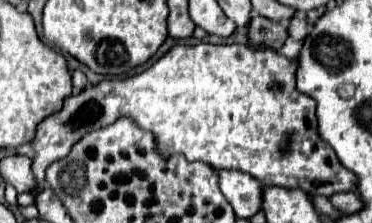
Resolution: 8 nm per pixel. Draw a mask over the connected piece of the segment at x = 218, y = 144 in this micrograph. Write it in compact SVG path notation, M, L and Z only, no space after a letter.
M196 44L196 46L172 46L156 64L152 64L148 70L144 70L142 74L136 74L136 76L130 76L130 78L124 78L124 80L102 80L94 86L88 86L84 88L82 92L78 94L72 94L64 100L64 106L62 110L50 114L48 118L44 118L38 128L36 128L36 136L34 140L30 142L32 150L34 150L34 156L32 156L32 172L36 176L36 182L38 182L38 188L36 190L30 190L30 192L22 192L18 194L18 204L20 206L28 206L28 204L34 204L34 198L36 198L36 192L40 188L44 188L44 170L54 162L54 160L60 160L64 156L68 156L68 152L72 150L72 146L84 136L88 134L90 130L100 130L108 124L114 124L118 118L130 118L134 120L142 130L150 132L154 136L154 142L156 142L156 152L162 154L162 156L174 156L174 154L184 154L190 162L204 162L204 164L210 164L214 170L222 170L222 168L234 168L234 170L242 170L242 172L248 172L250 176L254 176L260 184L264 186L284 186L284 188L300 188L308 194L322 194L322 196L332 196L336 192L350 192L356 188L356 176L346 170L344 166L340 166L334 150L326 144L326 150L324 150L324 140L320 140L318 132L316 132L316 114L314 114L314 108L316 108L316 102L298 92L296 90L296 78L292 82L292 60L286 60L284 56L272 52L272 50L254 50L250 46L244 46L244 44L232 44L232 46L214 46L214 44Z

